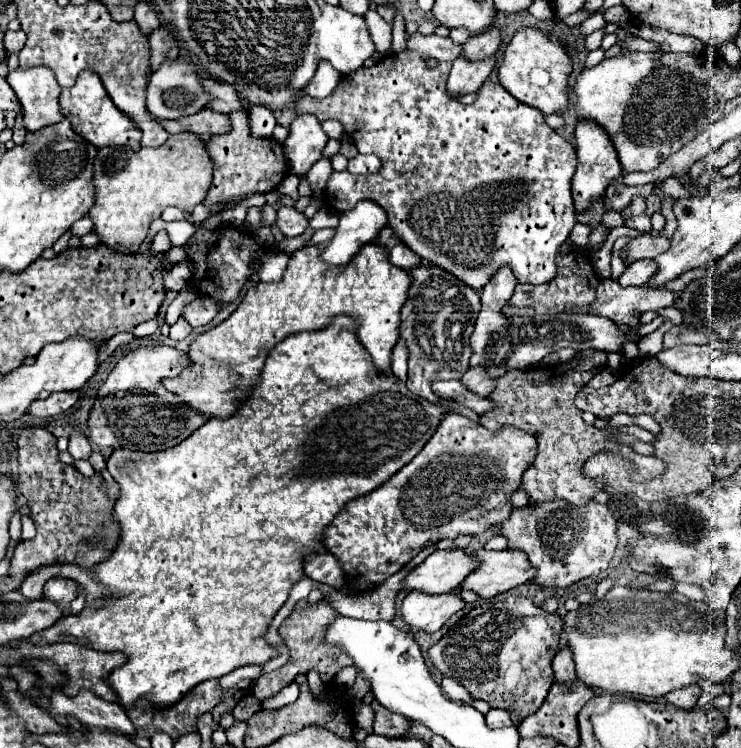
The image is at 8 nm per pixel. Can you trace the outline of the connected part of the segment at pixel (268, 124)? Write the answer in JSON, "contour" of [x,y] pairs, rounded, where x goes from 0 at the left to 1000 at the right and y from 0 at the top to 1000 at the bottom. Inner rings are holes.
{"contour":[[[343,142],[335,150],[335,158],[337,158],[340,182],[345,182],[345,184],[364,184],[367,182],[367,174],[372,168],[367,147],[362,147],[359,142]]]}

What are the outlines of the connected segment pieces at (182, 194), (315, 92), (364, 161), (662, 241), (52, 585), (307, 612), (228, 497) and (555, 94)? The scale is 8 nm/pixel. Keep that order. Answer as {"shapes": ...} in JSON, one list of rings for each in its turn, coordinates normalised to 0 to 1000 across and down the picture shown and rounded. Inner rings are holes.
{"shapes":[[[[256,176],[232,179],[224,193],[213,198],[189,198],[186,203],[167,195],[146,195],[135,198],[127,214],[127,246],[130,246],[130,270],[119,283],[119,289],[127,294],[130,302],[127,310],[143,329],[167,337],[181,337],[200,316],[202,297],[208,291],[216,291],[221,278],[238,275],[243,281],[259,281],[265,273],[275,267],[278,254],[286,246],[286,214],[275,198],[275,190],[267,182],[259,182]]],[[[437,80],[437,86],[432,86],[432,91],[426,94],[426,102],[416,110],[410,123],[424,131],[437,131],[453,118],[456,107],[459,107],[456,96],[448,94],[448,86],[443,86],[443,80]]],[[[483,206],[470,217],[470,230],[475,233],[502,233],[513,227],[513,214],[502,206]]],[[[866,313],[845,326],[848,334],[848,348],[866,348],[866,345],[883,345],[885,340],[893,340],[904,332],[904,318],[896,316],[880,316],[880,313]]],[[[70,773],[59,783],[59,794],[65,802],[92,813],[94,805],[108,794],[108,781],[92,773]]],[[[432,802],[421,810],[413,810],[408,816],[397,816],[378,837],[378,850],[383,853],[386,864],[391,866],[391,882],[386,890],[381,890],[378,896],[370,896],[364,901],[351,904],[345,920],[343,920],[343,930],[348,936],[359,936],[364,930],[370,930],[372,925],[378,925],[383,917],[394,914],[397,906],[402,901],[418,898],[421,893],[429,893],[435,912],[448,909],[462,893],[475,890],[475,882],[470,882],[470,877],[464,877],[464,872],[459,872],[459,866],[448,866],[445,861],[437,861],[437,840],[443,840],[443,834],[448,834],[448,829],[453,829],[453,824],[459,824],[443,802]]],[[[456,420],[448,425],[448,430],[440,439],[391,447],[389,452],[383,452],[367,465],[356,487],[356,492],[367,492],[367,500],[364,497],[354,500],[354,511],[343,519],[343,524],[327,540],[327,545],[305,561],[283,559],[273,572],[267,572],[256,586],[251,586],[240,596],[219,604],[208,604],[208,607],[181,604],[173,599],[154,602],[154,607],[146,612],[146,631],[162,650],[162,666],[157,671],[154,690],[162,698],[165,722],[143,751],[130,754],[124,759],[124,767],[130,770],[130,775],[135,775],[151,791],[157,791],[159,799],[148,813],[146,810],[135,816],[113,813],[108,824],[97,824],[97,821],[84,824],[73,837],[40,850],[40,858],[43,861],[70,861],[70,858],[119,861],[121,858],[121,866],[135,872],[167,872],[173,877],[173,885],[151,898],[148,917],[157,922],[162,941],[170,947],[175,947],[186,936],[186,930],[205,936],[205,941],[211,944],[238,941],[238,936],[243,936],[256,920],[262,920],[265,914],[281,906],[300,906],[302,901],[310,901],[324,890],[356,888],[359,882],[370,880],[372,869],[359,858],[359,842],[367,826],[372,824],[372,818],[386,807],[394,783],[413,770],[410,746],[424,735],[440,738],[437,725],[426,725],[426,722],[437,719],[437,709],[448,701],[451,690],[456,690],[459,682],[472,668],[513,652],[543,623],[548,623],[583,586],[596,556],[607,551],[602,543],[583,540],[578,535],[564,535],[564,529],[553,527],[548,513],[534,508],[534,503],[526,495],[507,497],[502,487],[502,476],[497,476],[486,455],[480,455],[480,439],[483,439],[480,428],[475,428],[467,420]]],[[[702,37],[688,59],[683,59],[680,80],[672,102],[675,112],[702,136],[726,144],[731,152],[750,152],[764,147],[767,131],[767,102],[772,99],[772,83],[761,61],[748,59],[737,43],[726,37]]]]}

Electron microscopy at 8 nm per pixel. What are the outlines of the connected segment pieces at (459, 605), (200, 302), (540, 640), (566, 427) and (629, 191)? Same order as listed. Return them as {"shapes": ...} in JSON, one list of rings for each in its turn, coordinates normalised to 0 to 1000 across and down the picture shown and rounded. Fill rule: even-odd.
{"shapes":[[[[556,789],[540,810],[540,824],[553,834],[556,842],[588,845],[602,834],[605,826],[623,816],[626,807],[629,805],[613,789],[594,797],[578,797],[572,791]]],[[[265,396],[265,401],[259,401],[256,406],[248,409],[246,414],[246,425],[259,436],[278,436],[294,417],[294,406],[289,401],[283,401],[281,396]]],[[[686,797],[680,805],[667,805],[667,807],[653,805],[653,807],[642,810],[634,821],[629,821],[618,834],[613,834],[613,840],[610,840],[591,861],[586,861],[586,864],[578,869],[578,877],[580,877],[583,888],[586,888],[599,904],[607,904],[607,906],[618,909],[640,933],[659,939],[661,947],[680,947],[680,949],[686,949],[688,957],[691,957],[691,965],[694,965],[696,971],[702,971],[702,965],[704,965],[713,955],[729,949],[729,944],[734,941],[734,936],[737,936],[737,930],[740,930],[740,922],[742,922],[742,917],[745,917],[745,912],[748,912],[748,909],[745,909],[745,880],[748,880],[748,874],[750,874],[750,869],[753,869],[753,858],[756,858],[756,845],[758,845],[758,834],[756,834],[756,832],[758,832],[758,826],[756,826],[753,821],[740,821],[740,818],[734,818],[729,810],[721,810],[718,802],[704,799],[704,797]]],[[[788,468],[780,471],[769,484],[683,497],[669,508],[669,521],[661,527],[661,535],[669,537],[669,545],[653,553],[648,559],[648,567],[664,578],[675,578],[680,570],[694,570],[726,588],[723,623],[715,623],[707,631],[702,650],[715,660],[715,671],[758,666],[777,676],[785,676],[796,671],[804,658],[815,655],[815,647],[810,647],[810,642],[799,644],[788,636],[788,620],[794,612],[812,602],[829,607],[829,599],[834,594],[826,591],[826,580],[818,572],[807,575],[785,561],[785,551],[775,543],[775,529],[785,519],[785,513],[794,513],[807,497],[818,492],[818,484],[821,479],[815,471]]],[[[826,246],[818,251],[818,259],[815,259],[815,270],[821,273],[818,281],[831,281],[831,283],[839,283],[856,262],[866,259],[869,265],[880,259],[880,246],[869,246],[869,249],[845,249],[845,246]]]]}

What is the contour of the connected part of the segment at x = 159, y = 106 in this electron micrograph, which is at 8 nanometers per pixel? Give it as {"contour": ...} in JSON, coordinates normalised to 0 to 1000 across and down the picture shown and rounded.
{"contour":[[[227,80],[216,88],[216,94],[205,96],[202,102],[202,112],[200,112],[200,131],[197,131],[197,142],[200,147],[219,160],[240,160],[256,152],[265,152],[270,147],[275,147],[281,142],[281,136],[286,134],[286,128],[281,126],[278,118],[273,118],[270,107],[273,107],[273,96],[251,80]]]}

